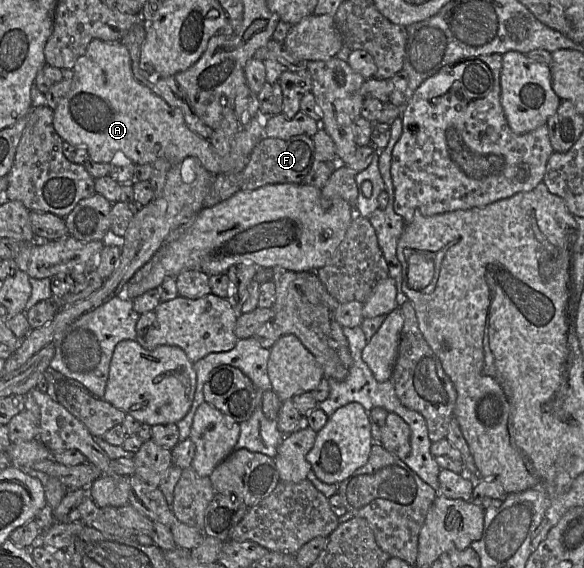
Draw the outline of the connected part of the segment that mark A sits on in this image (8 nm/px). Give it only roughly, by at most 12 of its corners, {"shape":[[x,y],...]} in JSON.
{"shape":[[93,39],[53,110],[96,163],[239,173],[268,116],[229,154],[135,79],[119,41]]}

